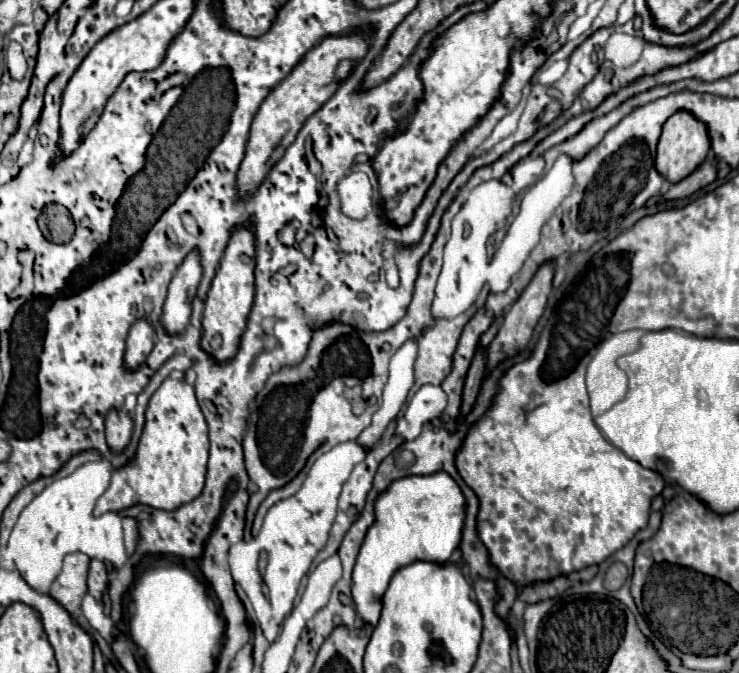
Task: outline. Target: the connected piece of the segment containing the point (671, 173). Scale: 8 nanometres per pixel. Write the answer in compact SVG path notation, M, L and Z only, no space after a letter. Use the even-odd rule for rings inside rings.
M676 111L662 129L660 141L658 141L658 155L656 155L656 169L672 183L680 181L682 177L690 175L706 157L710 151L710 133L708 127L698 121L690 111Z

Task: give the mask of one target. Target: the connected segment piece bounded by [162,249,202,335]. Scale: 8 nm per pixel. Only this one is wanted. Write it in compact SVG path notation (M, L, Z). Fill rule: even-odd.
M192 249L182 265L178 267L170 287L168 287L168 297L164 303L164 315L162 323L170 335L182 333L184 327L188 325L190 319L190 309L192 309L192 299L196 295L198 283L202 279L202 263L200 263L200 253Z

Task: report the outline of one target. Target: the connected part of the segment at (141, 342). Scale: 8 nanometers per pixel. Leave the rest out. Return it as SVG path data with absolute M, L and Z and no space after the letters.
M148 317L138 319L128 333L126 339L126 355L124 361L130 369L136 369L138 365L144 363L144 359L148 357L148 353L154 347L154 327L148 321Z

